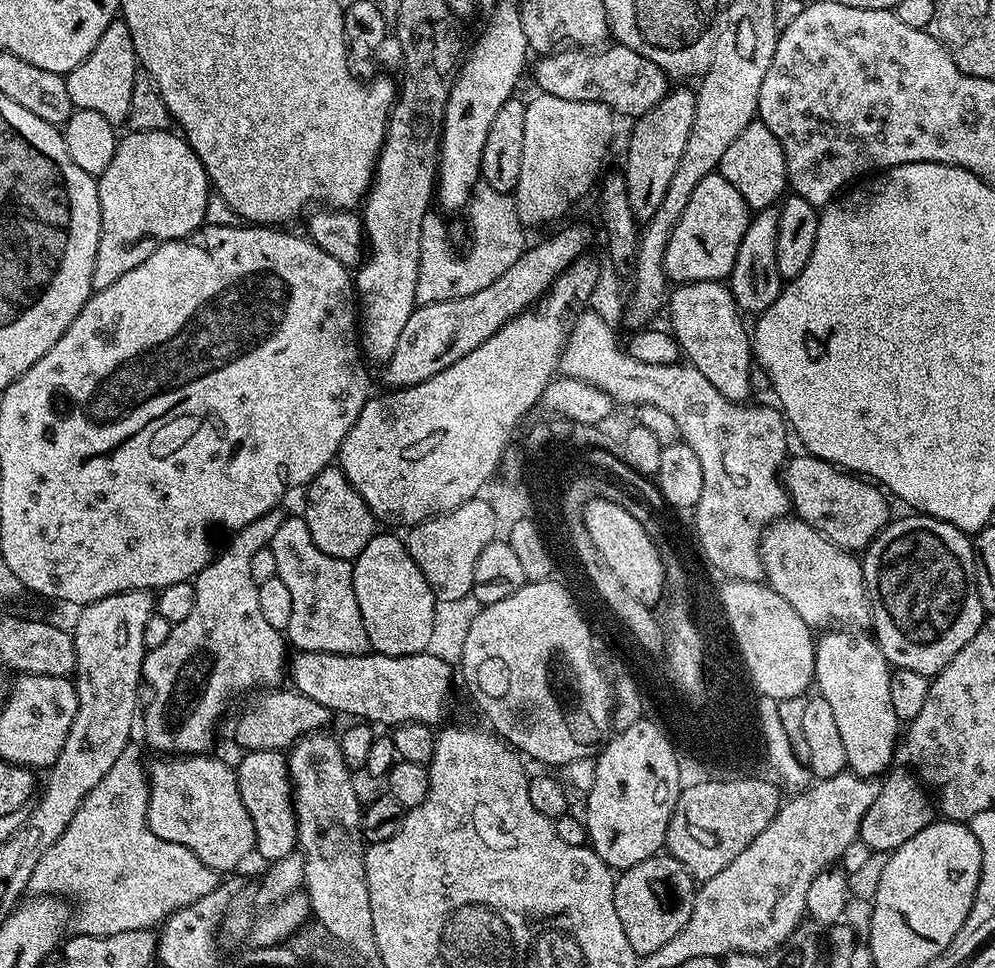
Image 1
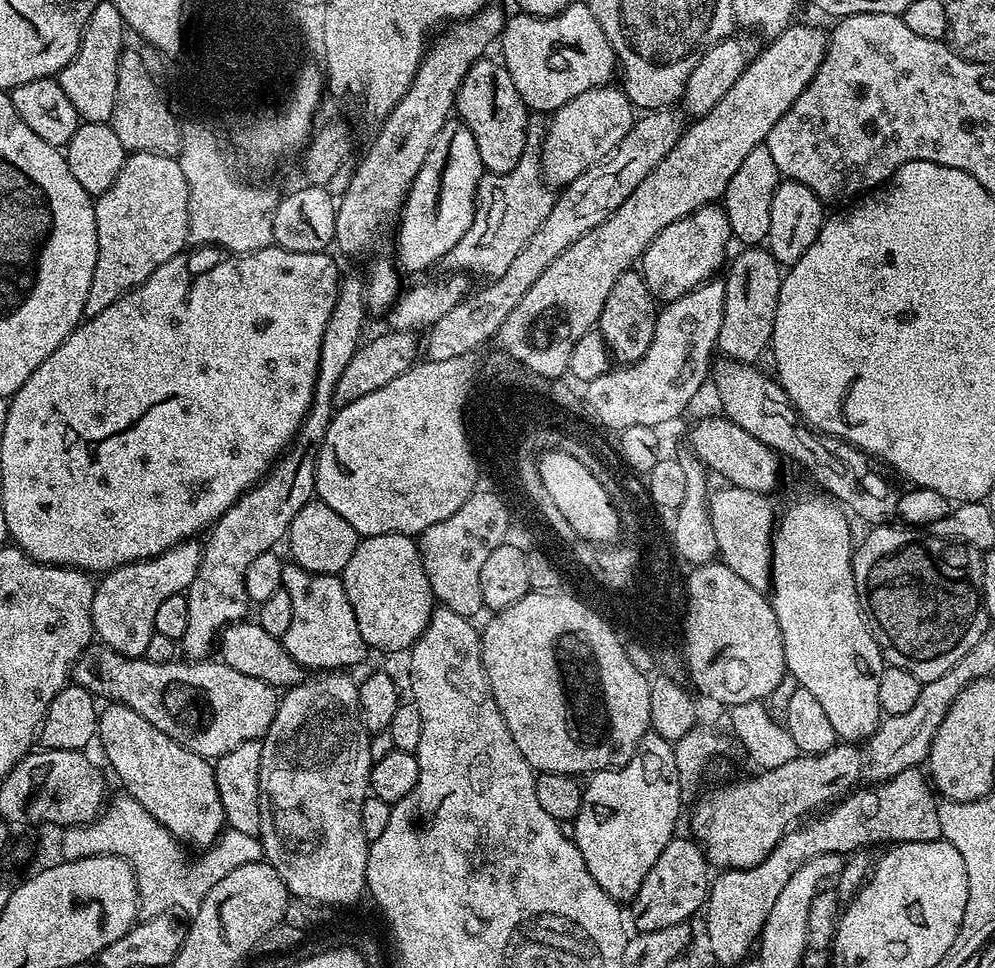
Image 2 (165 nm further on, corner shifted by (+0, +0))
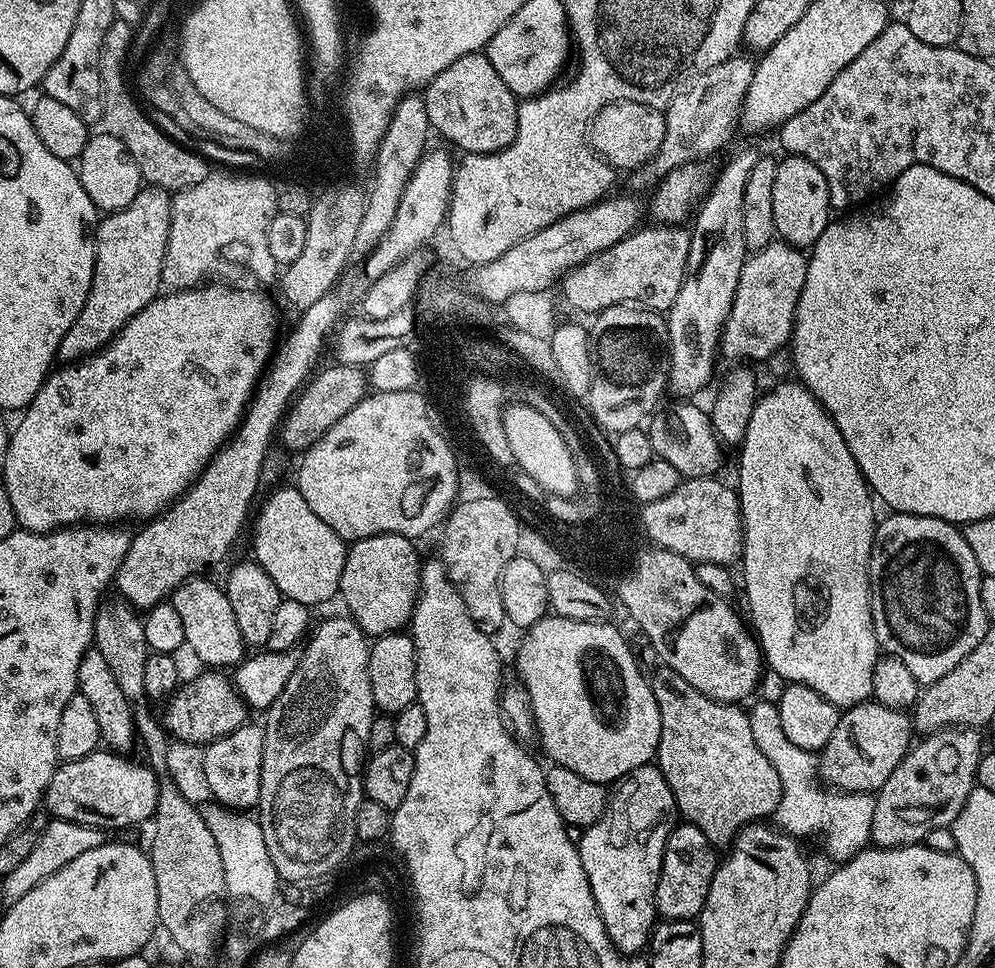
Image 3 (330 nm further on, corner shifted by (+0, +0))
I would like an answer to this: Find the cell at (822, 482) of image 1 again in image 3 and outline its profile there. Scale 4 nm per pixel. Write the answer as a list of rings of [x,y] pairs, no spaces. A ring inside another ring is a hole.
[[[676,402],[673,408],[657,410],[652,413],[646,424],[646,431],[650,438],[653,453],[659,459],[670,462],[674,470],[680,472],[681,477],[695,478],[697,476],[715,477],[720,468],[720,451],[722,445],[716,439],[712,430],[712,421],[709,413],[704,412],[696,402]]]

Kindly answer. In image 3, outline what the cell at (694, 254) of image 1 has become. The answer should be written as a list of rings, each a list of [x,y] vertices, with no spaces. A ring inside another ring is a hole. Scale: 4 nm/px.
[[[656,224],[652,228],[637,227],[636,231],[622,238],[597,256],[592,256],[585,264],[579,264],[563,277],[564,300],[576,312],[595,314],[615,304],[635,304],[641,308],[650,308],[654,312],[667,313],[688,271],[688,255],[692,245],[692,233],[687,227],[675,224]]]

